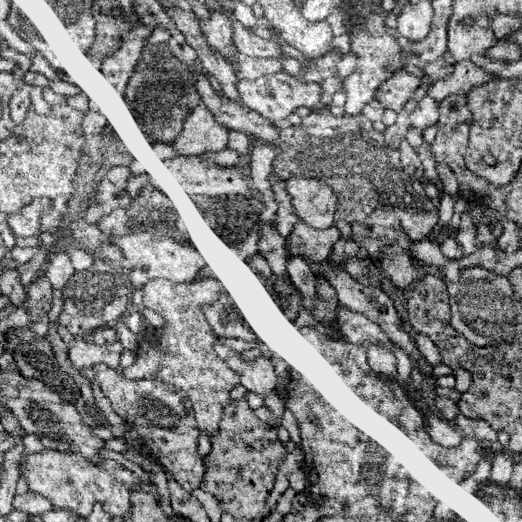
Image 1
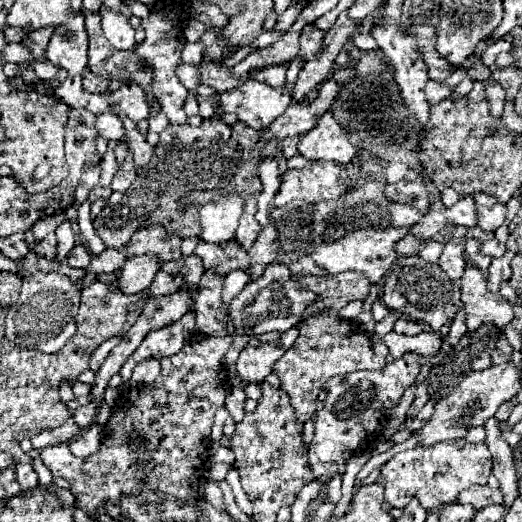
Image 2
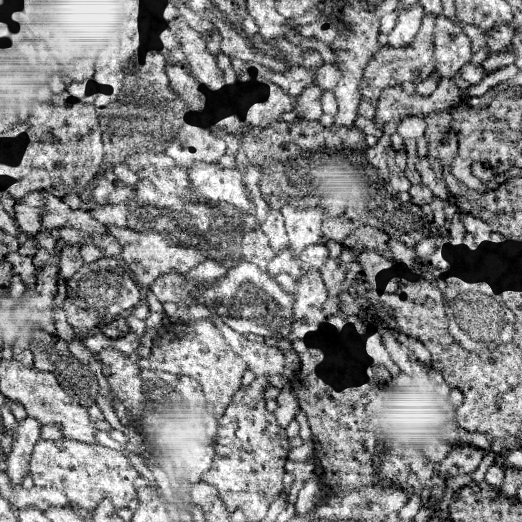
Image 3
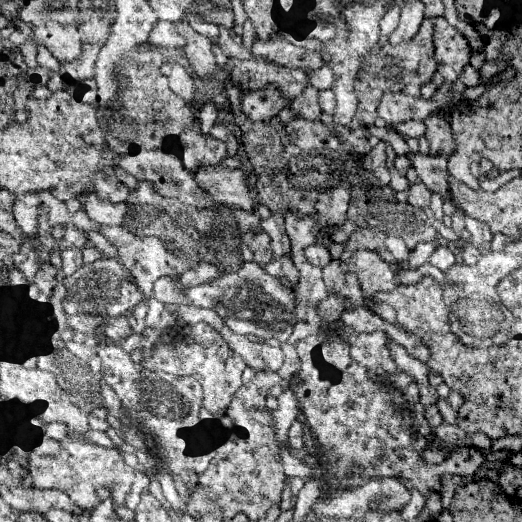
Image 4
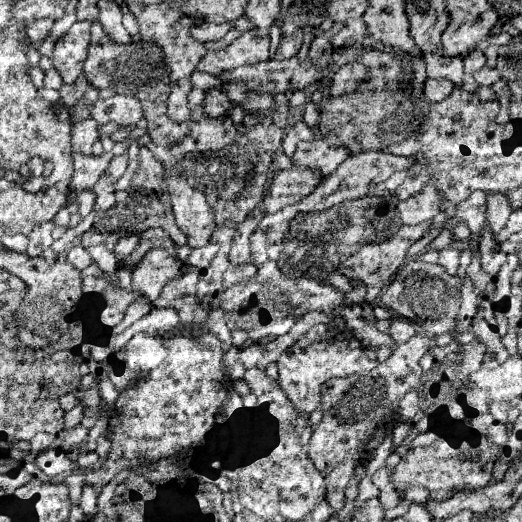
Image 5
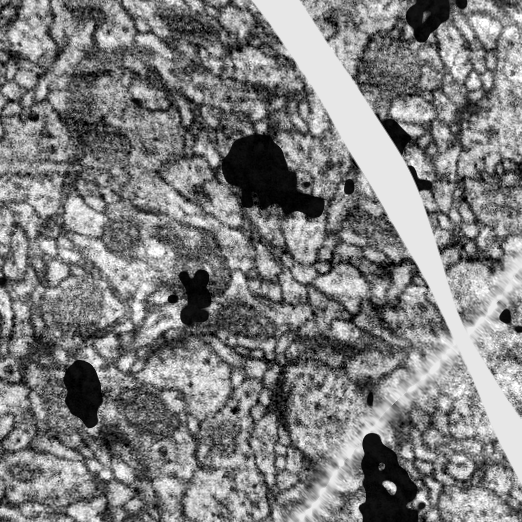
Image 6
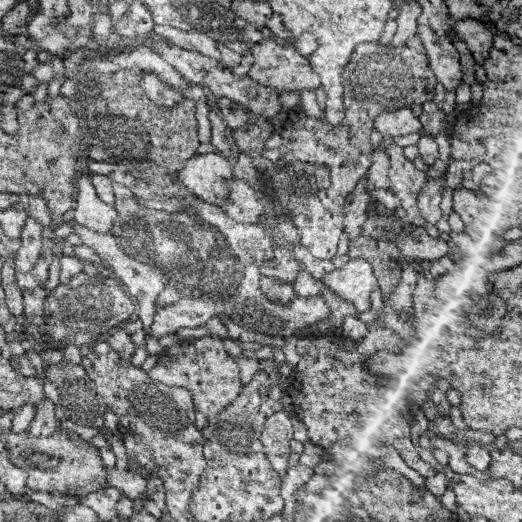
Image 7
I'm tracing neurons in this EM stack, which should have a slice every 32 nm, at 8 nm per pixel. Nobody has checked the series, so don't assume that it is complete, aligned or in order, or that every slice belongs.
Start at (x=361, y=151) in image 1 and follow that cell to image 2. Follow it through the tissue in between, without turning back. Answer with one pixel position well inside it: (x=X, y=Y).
(x=202, y=175)

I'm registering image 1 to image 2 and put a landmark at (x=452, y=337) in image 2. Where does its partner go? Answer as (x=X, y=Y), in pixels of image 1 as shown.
(x=59, y=346)

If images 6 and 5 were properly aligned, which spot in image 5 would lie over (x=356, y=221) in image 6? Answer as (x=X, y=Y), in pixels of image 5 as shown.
(x=143, y=205)

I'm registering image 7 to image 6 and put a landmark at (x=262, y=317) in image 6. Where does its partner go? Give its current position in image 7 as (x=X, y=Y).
(x=273, y=313)

